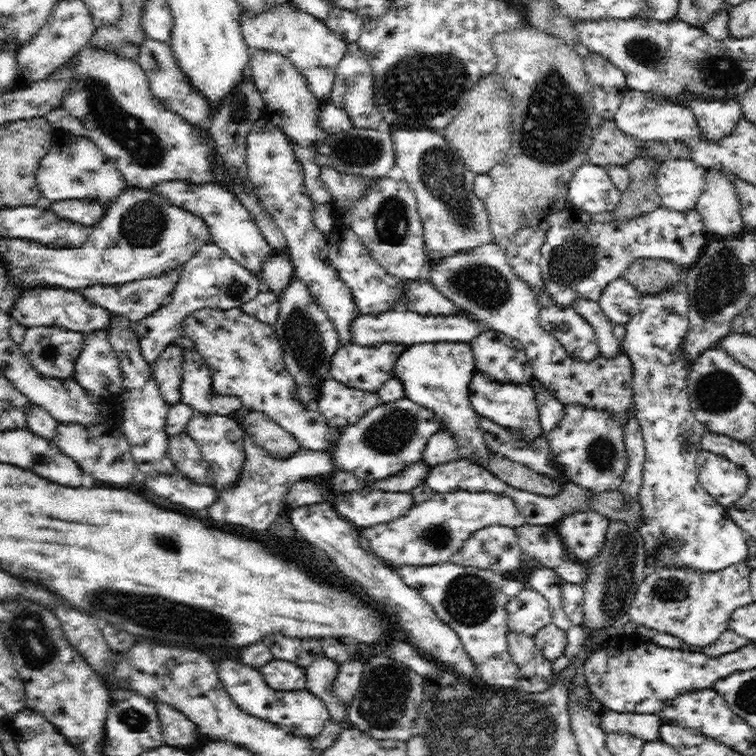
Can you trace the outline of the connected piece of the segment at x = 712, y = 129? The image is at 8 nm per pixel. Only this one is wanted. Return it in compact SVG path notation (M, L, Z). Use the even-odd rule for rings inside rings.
M686 89L684 96L685 104L695 113L707 140L720 140L722 135L732 134L742 118L743 111L738 97L712 99L694 89Z

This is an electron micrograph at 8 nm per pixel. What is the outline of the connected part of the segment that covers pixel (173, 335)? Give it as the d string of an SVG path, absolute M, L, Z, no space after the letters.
M208 242L201 246L196 254L179 269L180 279L172 292L170 304L162 305L150 316L134 322L139 347L148 364L152 364L176 338L183 337L181 320L186 315L192 314L192 311L200 310L201 307L218 307L223 310L241 307L261 291L260 276L245 268L216 243Z

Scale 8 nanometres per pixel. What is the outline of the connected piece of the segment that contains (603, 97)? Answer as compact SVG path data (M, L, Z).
M590 51L583 58L583 63L584 70L588 73L589 92L592 93L595 111L604 120L612 119L623 101L623 96L630 91L626 73L598 51Z

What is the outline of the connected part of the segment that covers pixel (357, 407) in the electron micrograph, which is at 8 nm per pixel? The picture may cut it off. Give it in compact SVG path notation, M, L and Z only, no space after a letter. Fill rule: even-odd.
M335 379L324 380L315 408L326 417L329 425L342 429L360 421L365 412L381 405L375 392L348 388Z

